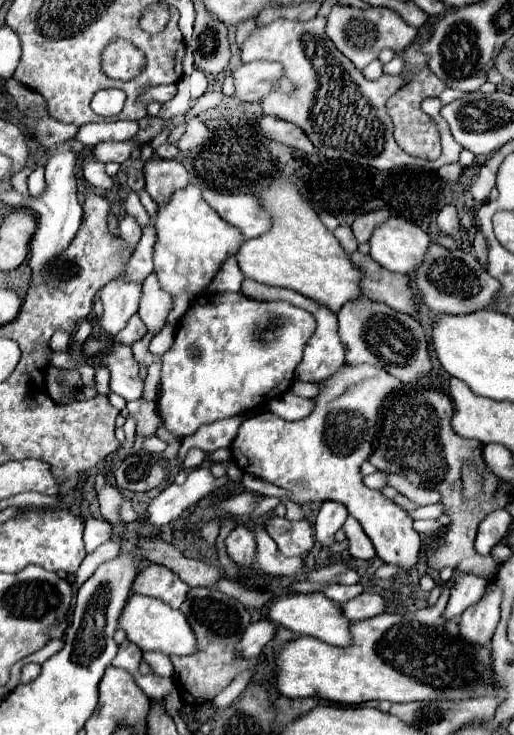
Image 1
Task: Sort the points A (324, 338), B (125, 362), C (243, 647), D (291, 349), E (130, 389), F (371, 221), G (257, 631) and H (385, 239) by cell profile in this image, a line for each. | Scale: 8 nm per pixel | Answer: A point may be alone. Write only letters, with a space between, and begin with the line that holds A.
A
B E
C G
D
F
H

